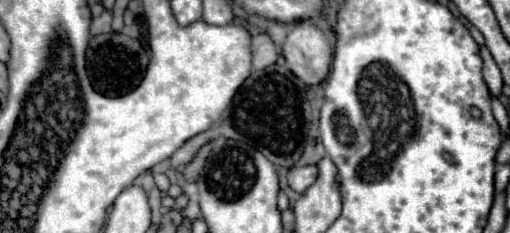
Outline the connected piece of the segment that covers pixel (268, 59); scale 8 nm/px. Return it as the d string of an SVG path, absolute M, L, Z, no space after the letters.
M265 33L251 37L251 55L253 55L253 69L255 71L271 67L277 61L277 49Z

